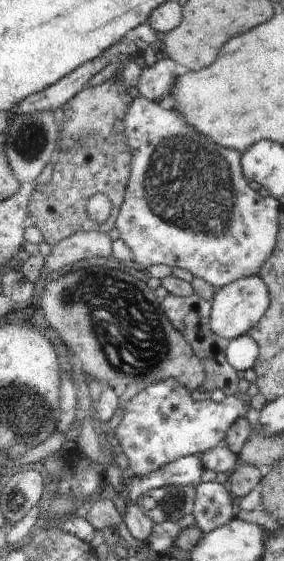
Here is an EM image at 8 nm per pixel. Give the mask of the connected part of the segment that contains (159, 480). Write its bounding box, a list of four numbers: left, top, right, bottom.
[128,455,205,503]

